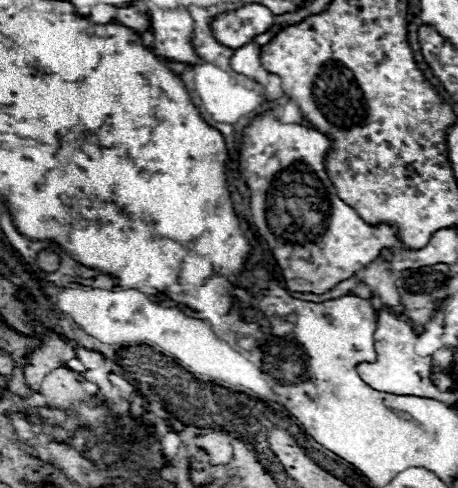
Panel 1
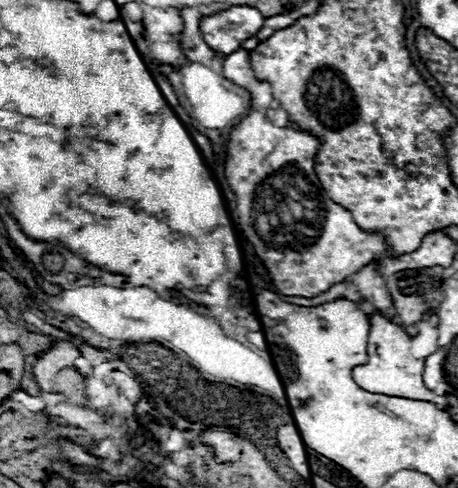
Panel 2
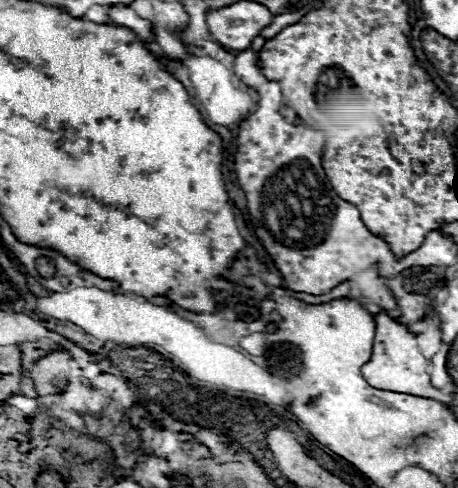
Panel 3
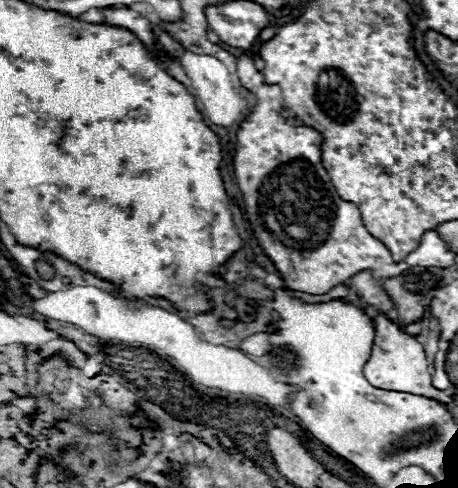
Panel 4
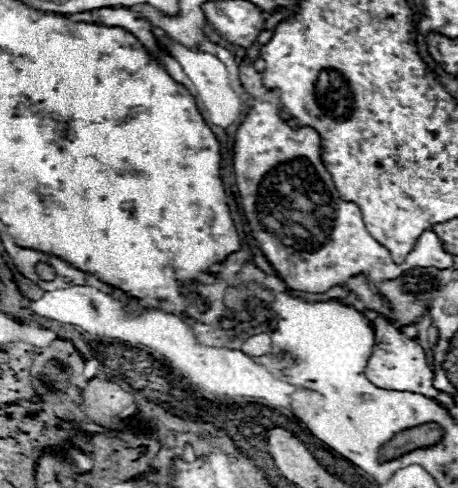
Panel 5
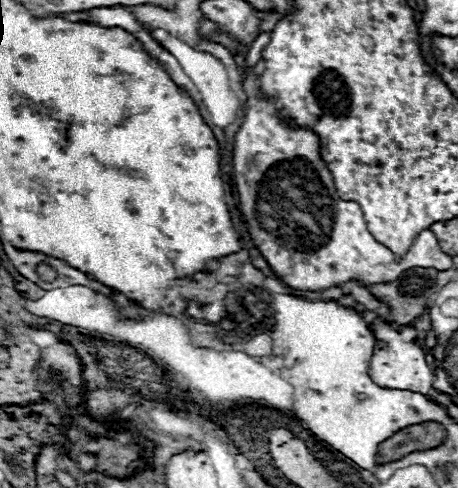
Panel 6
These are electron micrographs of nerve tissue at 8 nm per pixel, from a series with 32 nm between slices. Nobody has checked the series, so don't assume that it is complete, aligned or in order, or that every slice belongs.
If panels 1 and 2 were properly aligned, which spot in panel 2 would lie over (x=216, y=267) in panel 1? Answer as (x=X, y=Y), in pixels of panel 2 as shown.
(x=228, y=262)

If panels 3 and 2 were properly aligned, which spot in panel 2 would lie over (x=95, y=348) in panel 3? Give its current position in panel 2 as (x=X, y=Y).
(x=103, y=345)

